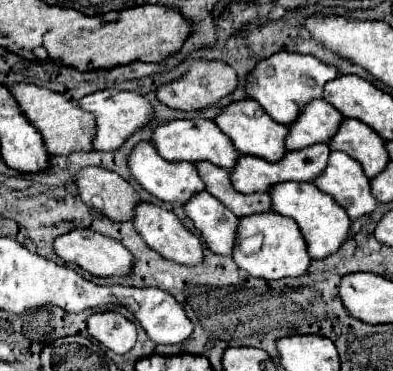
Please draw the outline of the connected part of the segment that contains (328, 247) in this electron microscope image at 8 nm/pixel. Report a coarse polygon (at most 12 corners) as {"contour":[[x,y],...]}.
{"contour":[[311,182],[271,186],[271,212],[287,216],[311,258],[339,250],[351,224]]}

